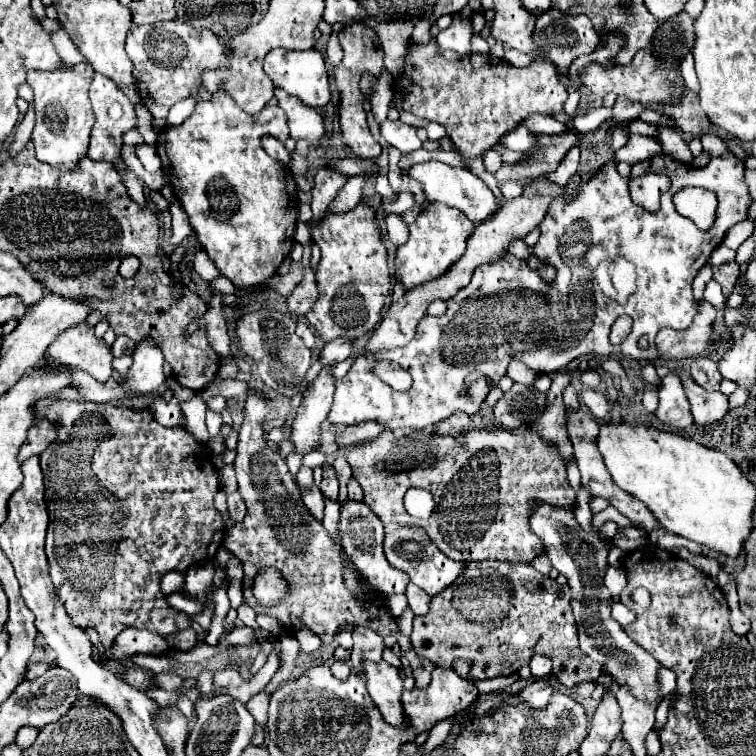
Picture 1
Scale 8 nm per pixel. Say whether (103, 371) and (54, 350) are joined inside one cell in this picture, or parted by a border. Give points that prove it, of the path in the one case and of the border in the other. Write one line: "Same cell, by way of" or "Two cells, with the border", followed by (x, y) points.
Same cell, by way of (80, 357)

